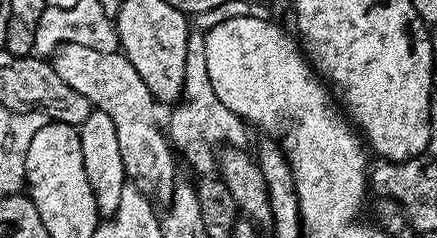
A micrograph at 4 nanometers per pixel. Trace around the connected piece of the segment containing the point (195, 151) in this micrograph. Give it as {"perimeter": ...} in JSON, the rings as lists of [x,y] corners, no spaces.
{"perimeter":[[[191,42],[187,48],[187,58],[184,60],[184,90],[182,92],[182,98],[178,101],[178,104],[170,111],[172,112],[169,118],[169,124],[167,120],[167,134],[170,138],[172,147],[184,158],[187,159],[188,164],[197,172],[196,175],[204,176],[210,173],[210,170],[214,167],[215,156],[209,148],[209,146],[215,145],[217,142],[230,147],[244,147],[244,143],[247,138],[247,126],[245,122],[235,113],[224,106],[219,98],[215,95],[215,90],[211,87],[211,80],[207,76],[206,62],[205,62],[205,50],[202,45]]]}

